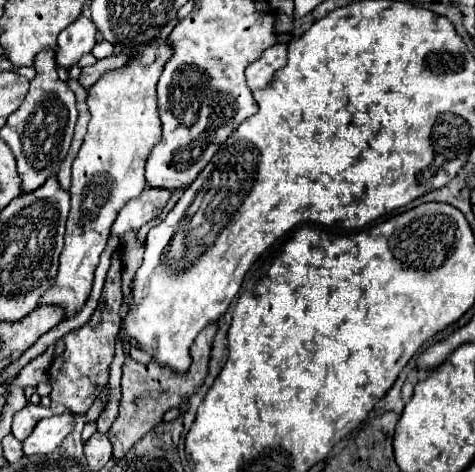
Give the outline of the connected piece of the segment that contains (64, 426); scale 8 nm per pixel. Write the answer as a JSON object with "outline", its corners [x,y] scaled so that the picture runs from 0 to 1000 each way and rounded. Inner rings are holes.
{"outline":[[[131,873],[131,877],[114,877],[105,886],[88,886],[72,915],[46,936],[51,941],[51,962],[101,962],[114,949],[122,949],[122,941],[152,915],[160,894],[160,877],[156,873]]]}

